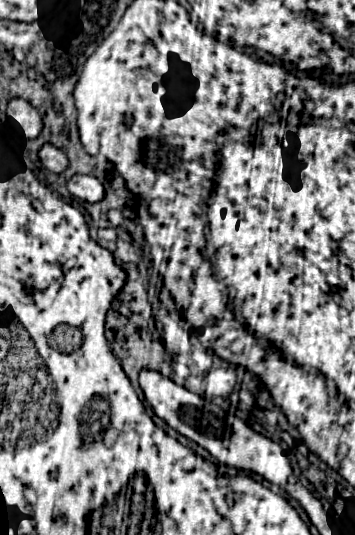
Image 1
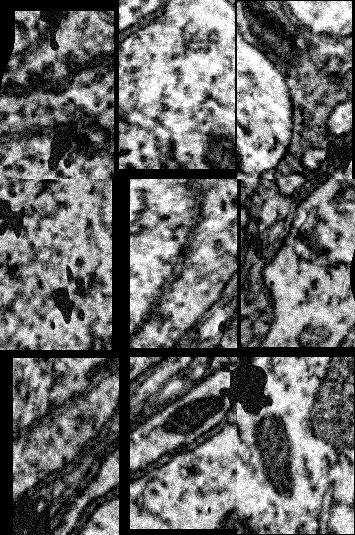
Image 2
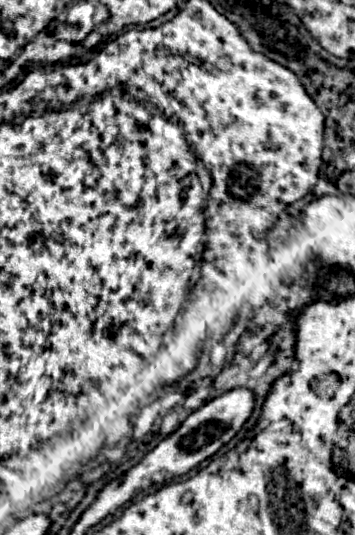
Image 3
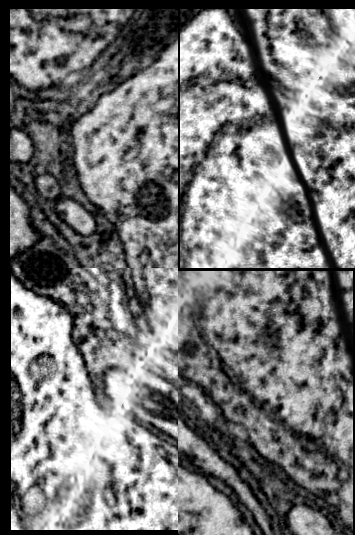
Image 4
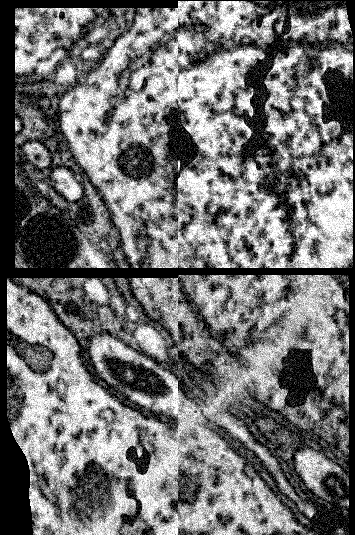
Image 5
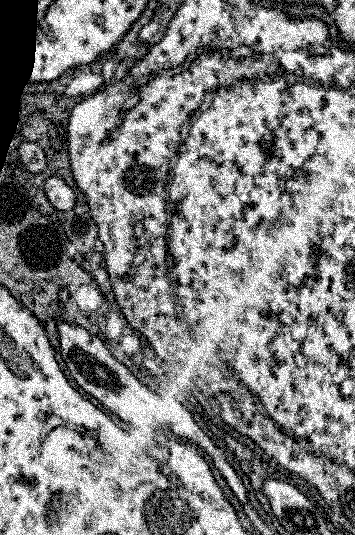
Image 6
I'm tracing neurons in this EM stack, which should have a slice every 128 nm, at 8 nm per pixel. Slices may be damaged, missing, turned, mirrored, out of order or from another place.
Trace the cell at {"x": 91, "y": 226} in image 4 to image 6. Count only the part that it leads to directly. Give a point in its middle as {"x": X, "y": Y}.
{"x": 59, "y": 193}

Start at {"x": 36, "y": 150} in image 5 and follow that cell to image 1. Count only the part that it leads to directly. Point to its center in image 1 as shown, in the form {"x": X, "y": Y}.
{"x": 54, "y": 160}

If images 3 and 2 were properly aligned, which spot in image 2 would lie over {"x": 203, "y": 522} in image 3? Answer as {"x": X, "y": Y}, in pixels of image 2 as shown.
{"x": 214, "y": 492}

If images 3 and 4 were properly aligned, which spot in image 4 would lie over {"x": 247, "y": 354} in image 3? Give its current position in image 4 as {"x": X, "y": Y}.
{"x": 130, "y": 343}

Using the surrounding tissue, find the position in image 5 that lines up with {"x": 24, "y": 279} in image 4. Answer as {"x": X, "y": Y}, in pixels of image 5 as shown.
{"x": 31, "y": 260}

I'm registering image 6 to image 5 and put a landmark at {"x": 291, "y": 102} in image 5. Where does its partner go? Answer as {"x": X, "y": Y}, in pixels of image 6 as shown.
{"x": 324, "y": 151}

